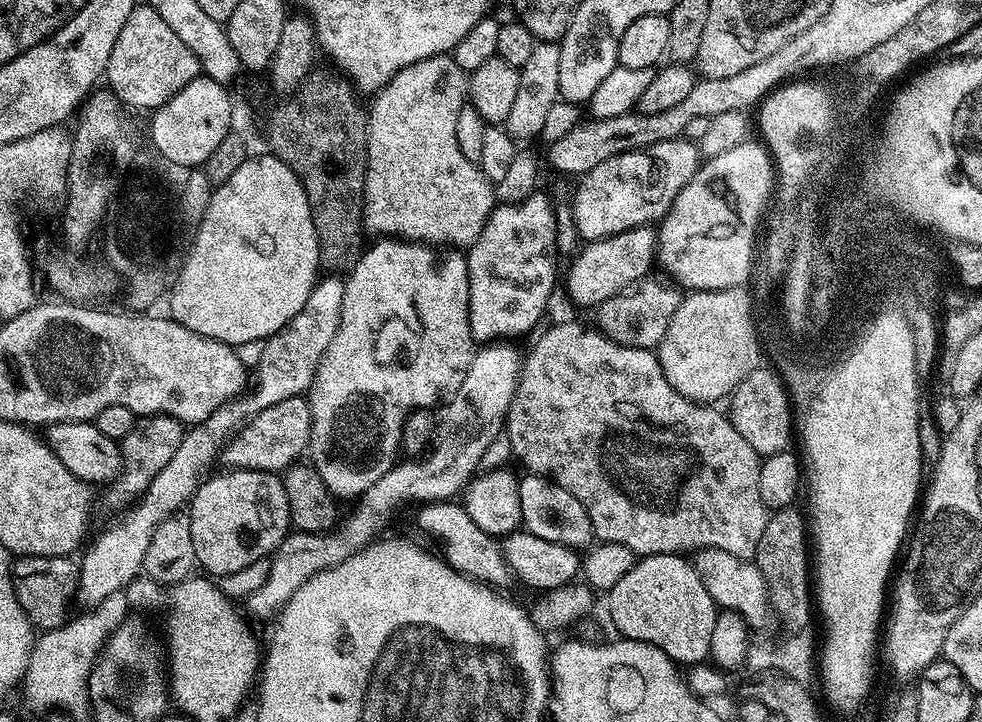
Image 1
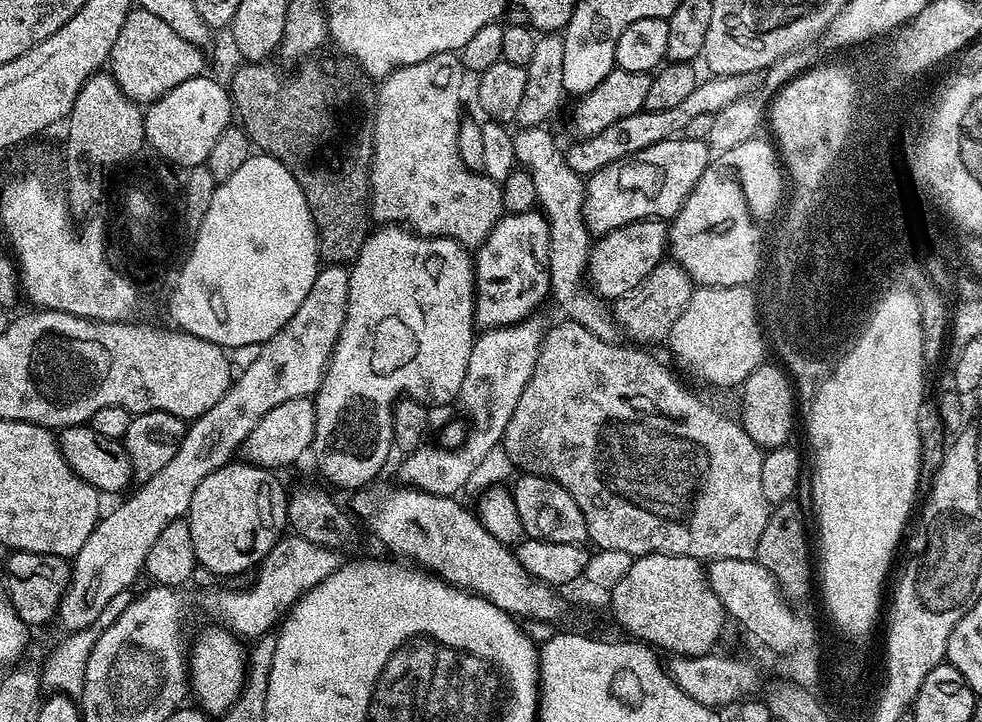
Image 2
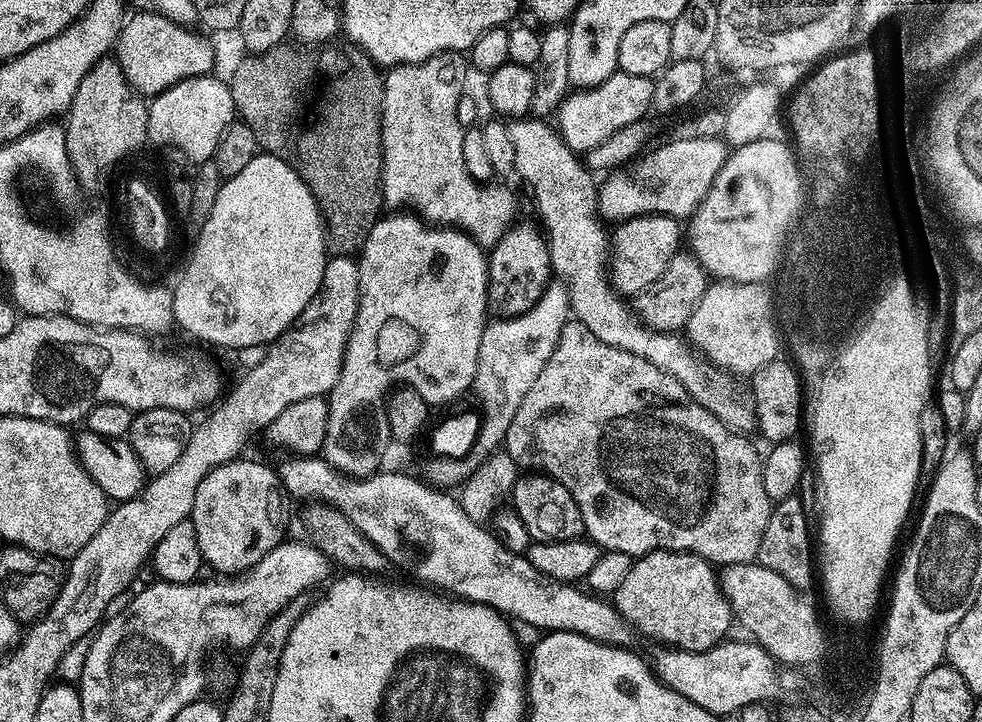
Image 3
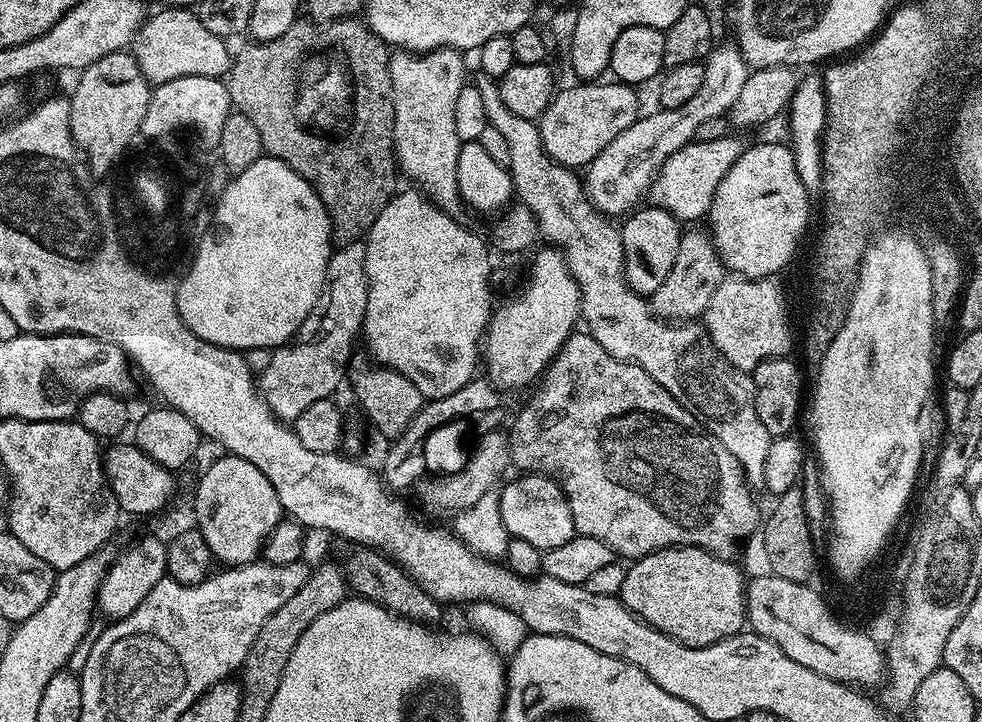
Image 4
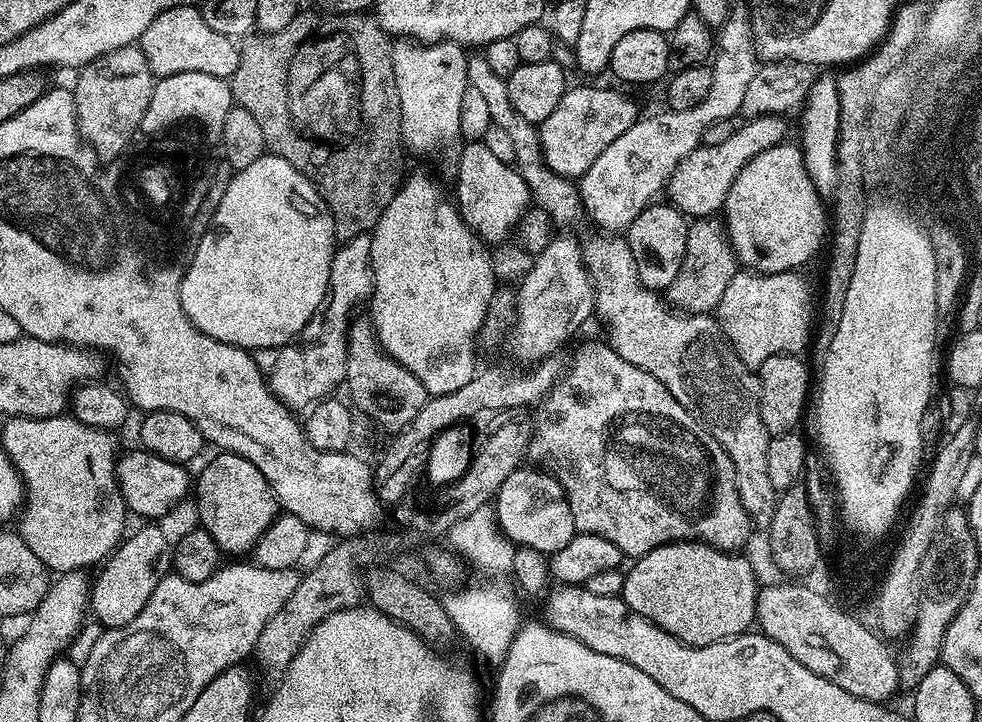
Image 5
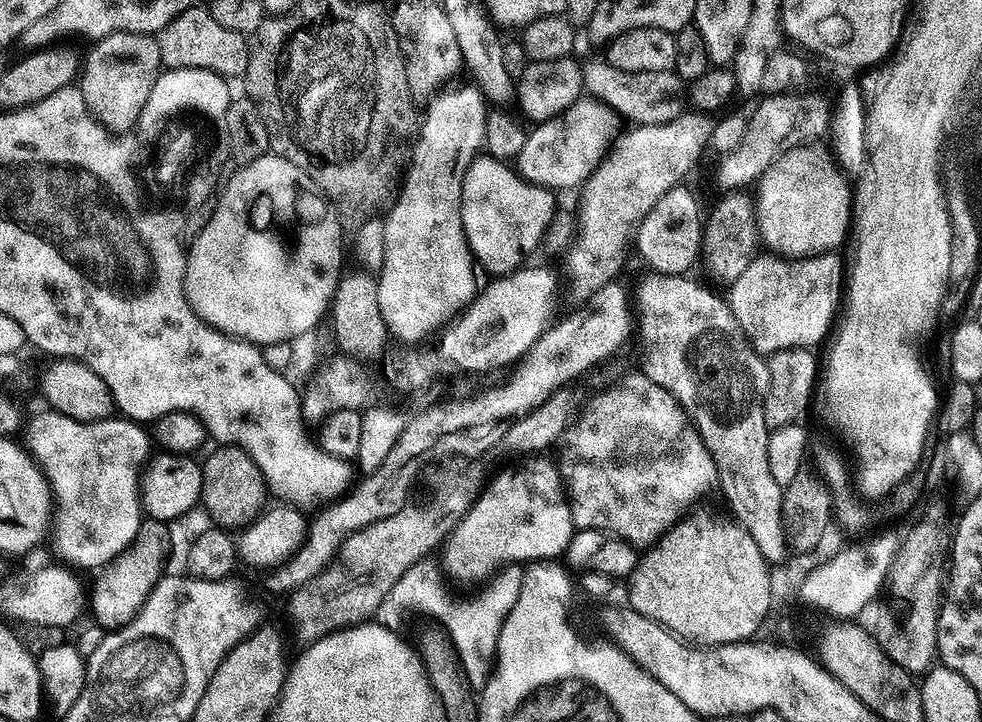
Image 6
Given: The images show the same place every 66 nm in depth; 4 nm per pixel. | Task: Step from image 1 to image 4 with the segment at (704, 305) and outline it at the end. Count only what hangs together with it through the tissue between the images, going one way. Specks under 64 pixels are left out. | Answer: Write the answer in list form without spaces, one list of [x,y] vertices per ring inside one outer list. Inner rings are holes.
[[[735,278],[730,284],[722,282],[714,290],[702,323],[714,346],[738,370],[751,374],[764,360],[773,356],[787,357],[792,348],[790,305],[773,288],[772,278]]]

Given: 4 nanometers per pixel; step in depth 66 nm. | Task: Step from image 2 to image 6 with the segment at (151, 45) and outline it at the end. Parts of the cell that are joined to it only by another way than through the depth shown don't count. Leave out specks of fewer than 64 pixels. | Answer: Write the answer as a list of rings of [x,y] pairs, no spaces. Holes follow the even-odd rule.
[[[194,6],[178,14],[158,34],[160,42],[160,62],[165,69],[197,68],[217,72],[225,78],[243,77],[248,65],[249,41],[245,33],[226,30],[226,26],[214,22],[207,7]]]

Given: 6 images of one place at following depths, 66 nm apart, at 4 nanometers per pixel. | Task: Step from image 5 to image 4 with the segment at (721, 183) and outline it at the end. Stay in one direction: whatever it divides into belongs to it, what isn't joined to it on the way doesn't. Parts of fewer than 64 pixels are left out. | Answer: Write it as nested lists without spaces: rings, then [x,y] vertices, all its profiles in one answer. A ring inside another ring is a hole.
[[[729,134],[718,138],[714,142],[693,142],[686,145],[661,166],[659,174],[652,182],[650,200],[657,208],[665,208],[670,215],[681,222],[696,220],[705,217],[712,199],[716,196],[722,178],[734,166],[734,162],[743,154],[745,145],[740,140]]]

